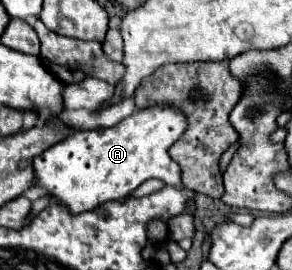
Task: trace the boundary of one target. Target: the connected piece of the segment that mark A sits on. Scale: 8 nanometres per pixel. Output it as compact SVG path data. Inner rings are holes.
M152 106L136 110L112 128L76 130L34 158L36 186L74 216L128 196L150 178L158 178L174 188L184 188L180 166L168 156L168 148L182 136L184 128L186 116L178 108Z

